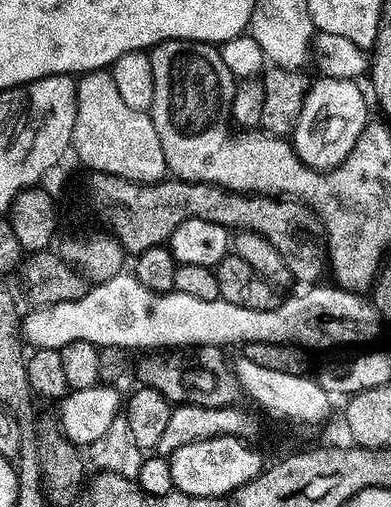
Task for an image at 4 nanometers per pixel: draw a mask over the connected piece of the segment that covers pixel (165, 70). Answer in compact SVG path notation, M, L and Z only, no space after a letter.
M166 40L150 49L155 97L149 111L153 126L157 130L157 138L161 138L161 150L165 150L167 164L183 164L183 144L179 144L179 136L187 132L187 140L195 140L195 136L207 136L204 129L211 129L211 121L224 120L232 123L231 104L234 102L237 81L235 75L225 66L222 51L213 44L199 44L196 40Z

